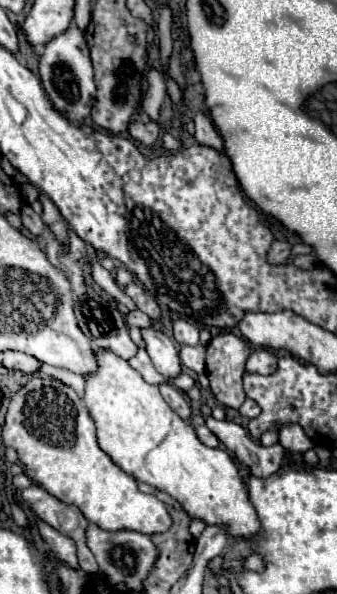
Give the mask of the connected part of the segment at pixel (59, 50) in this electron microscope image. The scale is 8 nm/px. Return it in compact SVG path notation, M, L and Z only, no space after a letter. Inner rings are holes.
M67 28L63 34L55 36L51 42L45 44L39 58L39 76L41 76L41 86L49 102L53 102L55 110L59 110L69 122L83 124L95 104L95 82L93 82L89 46L79 28Z

